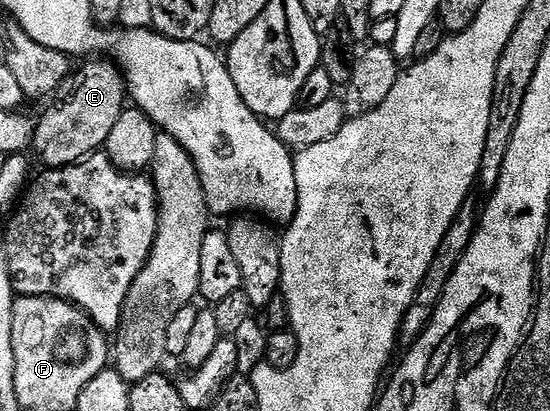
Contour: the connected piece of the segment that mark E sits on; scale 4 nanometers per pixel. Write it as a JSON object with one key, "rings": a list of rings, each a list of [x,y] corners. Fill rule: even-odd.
{"rings":[[[88,59],[81,65],[84,66],[77,73],[75,70],[60,84],[51,98],[52,106],[41,115],[40,121],[38,117],[35,122],[31,148],[36,149],[45,170],[64,169],[68,165],[76,165],[79,161],[84,161],[94,153],[101,152],[110,130],[114,128],[114,123],[118,123],[118,115],[122,115],[126,108],[126,86],[121,74],[107,60]]]}

